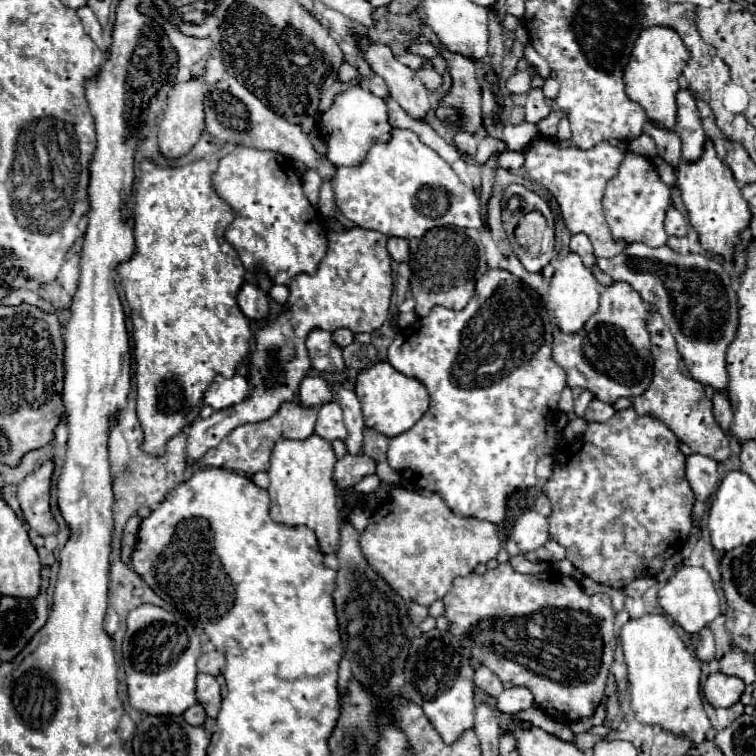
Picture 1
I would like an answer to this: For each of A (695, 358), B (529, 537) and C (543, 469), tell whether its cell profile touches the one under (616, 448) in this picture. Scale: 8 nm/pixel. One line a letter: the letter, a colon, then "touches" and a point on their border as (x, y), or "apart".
A: apart
B: touches (548, 527)
C: touches (551, 470)

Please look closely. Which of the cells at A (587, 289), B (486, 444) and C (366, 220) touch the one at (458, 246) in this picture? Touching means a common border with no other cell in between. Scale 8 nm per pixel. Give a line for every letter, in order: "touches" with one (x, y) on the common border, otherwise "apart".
A: apart
B: touches (452, 308)
C: touches (446, 226)

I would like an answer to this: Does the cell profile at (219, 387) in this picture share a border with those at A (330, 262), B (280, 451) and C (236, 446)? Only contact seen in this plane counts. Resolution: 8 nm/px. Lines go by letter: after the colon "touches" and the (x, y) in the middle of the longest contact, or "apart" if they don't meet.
A: touches (239, 402)
B: apart
C: apart

